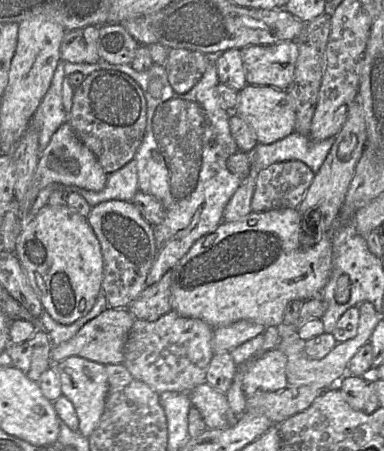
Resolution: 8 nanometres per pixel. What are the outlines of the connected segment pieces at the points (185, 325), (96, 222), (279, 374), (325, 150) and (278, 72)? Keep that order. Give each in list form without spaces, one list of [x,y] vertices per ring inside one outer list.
[[[171,311],[154,321],[136,319],[124,347],[123,365],[137,380],[144,382],[157,393],[172,391],[189,393],[206,382],[206,372],[214,353],[211,347],[214,328],[201,319],[184,317]]]
[[[109,200],[91,208],[87,217],[101,246],[103,256],[102,290],[111,308],[127,308],[139,294],[147,287],[146,279],[155,261],[157,248],[153,226],[141,215],[131,201]]]
[[[278,348],[264,352],[243,365],[243,391],[246,397],[256,391],[282,391],[289,385],[286,378],[287,357]]]
[[[292,133],[272,144],[257,144],[249,153],[250,168],[253,161],[259,170],[274,163],[300,161],[316,175],[329,154],[336,137],[313,142],[308,136]]]
[[[294,41],[250,45],[240,50],[247,84],[287,89],[292,83],[299,55]]]

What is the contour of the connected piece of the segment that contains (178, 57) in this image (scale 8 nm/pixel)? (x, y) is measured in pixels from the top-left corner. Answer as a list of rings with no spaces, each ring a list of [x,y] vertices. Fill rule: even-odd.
[[[169,49],[165,68],[169,83],[178,94],[189,92],[202,78],[211,57],[198,51]]]

